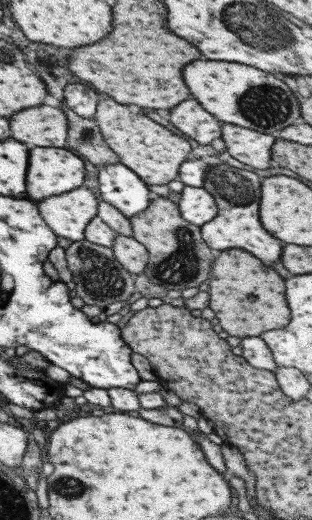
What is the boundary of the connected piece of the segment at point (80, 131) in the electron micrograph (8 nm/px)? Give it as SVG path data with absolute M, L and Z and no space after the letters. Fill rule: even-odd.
M61 102L57 103L57 108L65 114L68 121L66 145L77 150L77 155L85 157L94 166L118 162L118 157L103 141L94 119L82 118Z

